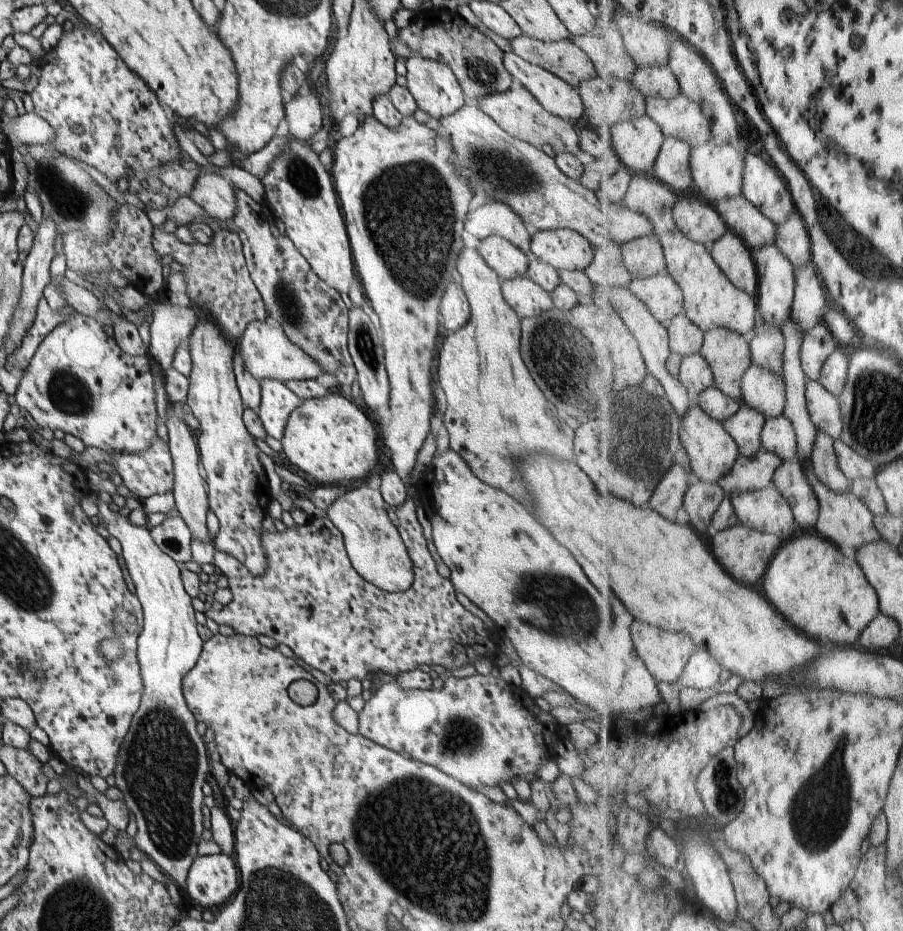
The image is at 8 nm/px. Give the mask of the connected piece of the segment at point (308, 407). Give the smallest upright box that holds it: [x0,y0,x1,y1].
[281,394,378,486]

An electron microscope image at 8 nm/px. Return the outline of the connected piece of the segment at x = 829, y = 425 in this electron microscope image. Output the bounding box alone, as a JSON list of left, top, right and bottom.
[807,379,845,440]

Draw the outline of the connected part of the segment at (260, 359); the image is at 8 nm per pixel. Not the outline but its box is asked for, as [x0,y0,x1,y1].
[235,315,324,383]

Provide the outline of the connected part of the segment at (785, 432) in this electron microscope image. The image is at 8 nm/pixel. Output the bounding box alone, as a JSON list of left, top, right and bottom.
[764,415,799,461]

